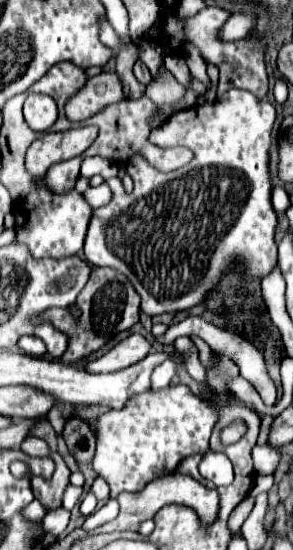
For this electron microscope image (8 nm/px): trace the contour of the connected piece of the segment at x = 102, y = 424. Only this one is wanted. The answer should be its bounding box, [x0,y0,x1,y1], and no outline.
[93,386,233,498]

